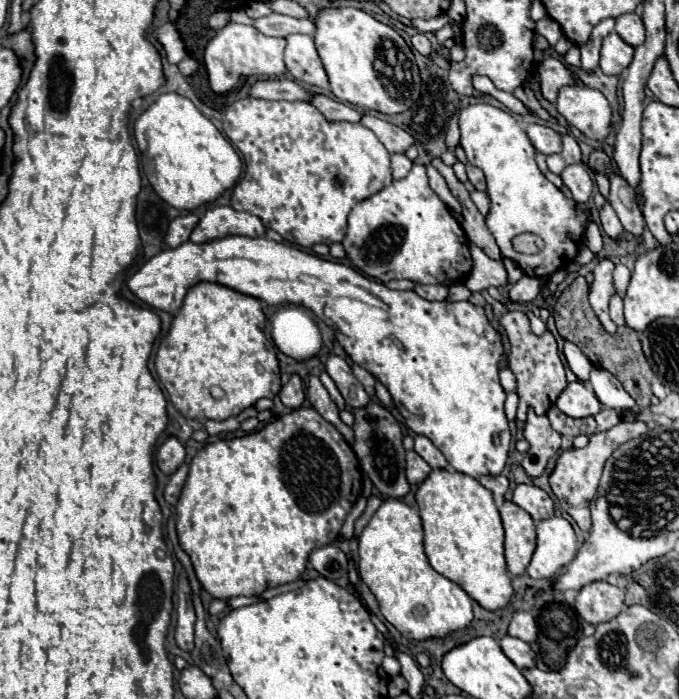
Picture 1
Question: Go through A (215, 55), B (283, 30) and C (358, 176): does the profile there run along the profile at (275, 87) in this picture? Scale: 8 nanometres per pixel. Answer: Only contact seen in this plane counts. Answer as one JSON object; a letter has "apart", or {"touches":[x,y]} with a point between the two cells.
{"A":{"touches":[272,76]},"B":"apart","C":{"touches":[280,99]}}

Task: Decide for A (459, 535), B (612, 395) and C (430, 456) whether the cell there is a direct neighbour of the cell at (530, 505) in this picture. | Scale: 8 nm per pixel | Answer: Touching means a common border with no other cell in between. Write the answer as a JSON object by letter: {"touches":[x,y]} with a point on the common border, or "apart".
{"A":"apart","B":"apart","C":"apart"}

